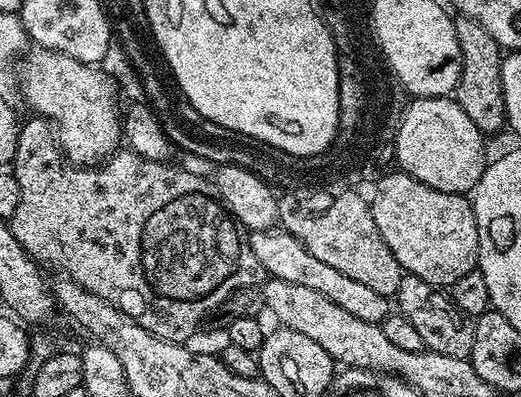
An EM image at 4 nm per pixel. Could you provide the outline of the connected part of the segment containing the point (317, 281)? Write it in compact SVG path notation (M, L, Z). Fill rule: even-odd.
M253 231L247 236L246 242L254 257L258 257L261 272L267 273L271 278L290 281L293 285L306 285L306 289L315 289L317 293L322 293L322 297L334 301L334 305L346 309L346 313L359 317L361 321L381 324L390 313L389 296L370 289L370 285L362 285L362 281L354 281L354 277L346 277L346 273L326 265L323 261L318 261L318 257L314 257L314 253L310 253L310 249L306 249L306 245L302 245L302 241L298 241L289 231Z

